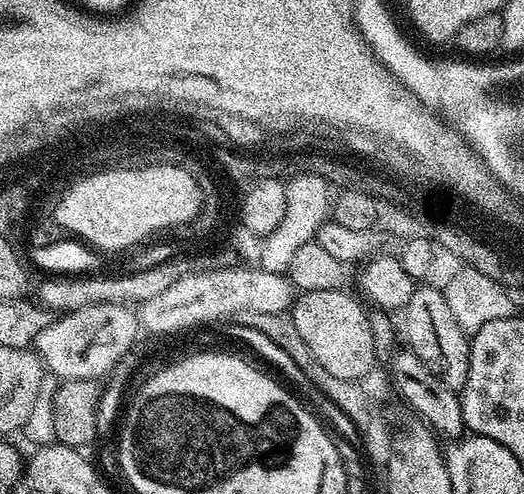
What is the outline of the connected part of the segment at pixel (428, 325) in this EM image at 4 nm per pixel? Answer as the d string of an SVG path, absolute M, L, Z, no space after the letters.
M428 284L417 285L414 296L410 296L410 304L406 304L403 308L404 334L402 330L402 338L403 341L404 338L408 341L405 343L418 356L418 360L422 360L422 364L426 364L426 368L430 368L430 372L434 372L434 376L438 376L438 380L442 380L442 384L446 384L446 388L458 392L466 384L466 372L470 364L470 356L468 355L470 338L462 328L458 328L458 320L454 320L454 315L450 313L443 289L436 284L424 285Z

